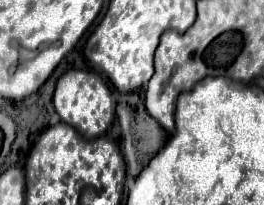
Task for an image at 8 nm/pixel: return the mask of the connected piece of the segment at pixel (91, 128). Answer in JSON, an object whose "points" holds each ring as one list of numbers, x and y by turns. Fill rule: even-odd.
{"points":[[68,70,66,74,62,74,56,82,52,102,58,116,66,124,74,126,86,140,94,140,100,134,104,134,114,118,114,106,112,106,112,96,110,96,108,86,98,74,88,72,88,70]]}

